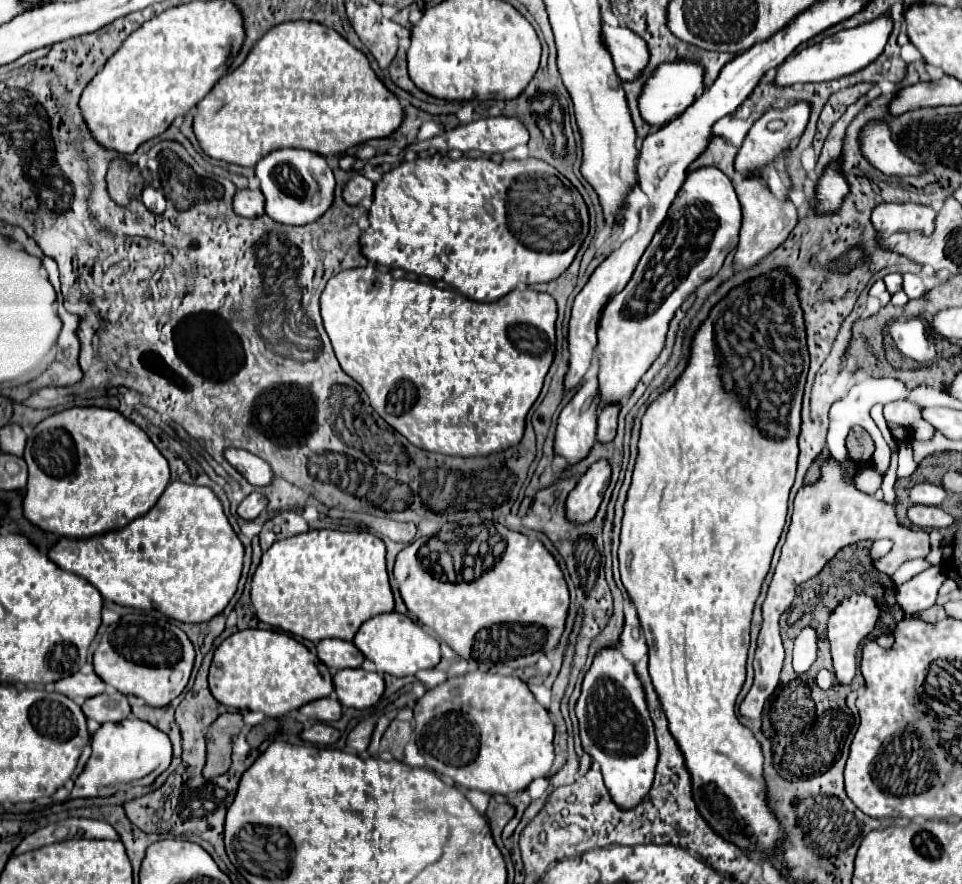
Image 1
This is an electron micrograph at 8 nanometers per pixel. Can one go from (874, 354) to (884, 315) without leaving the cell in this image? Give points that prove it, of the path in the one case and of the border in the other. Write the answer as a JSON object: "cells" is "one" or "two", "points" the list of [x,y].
{"cells":"one","points":[[875,342]]}

